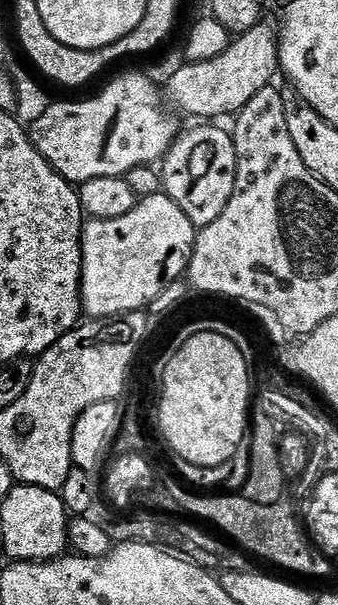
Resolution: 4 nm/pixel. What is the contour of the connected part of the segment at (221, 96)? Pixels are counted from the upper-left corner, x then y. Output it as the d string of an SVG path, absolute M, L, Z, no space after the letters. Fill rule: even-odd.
M266 21L256 23L254 29L237 36L218 57L201 63L184 63L168 79L166 99L177 109L196 121L220 121L228 115L235 116L247 101L269 86L279 68L279 44L275 28ZM192 79L192 83L188 83Z

